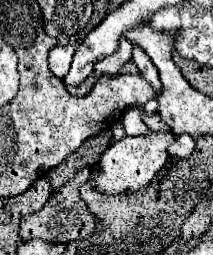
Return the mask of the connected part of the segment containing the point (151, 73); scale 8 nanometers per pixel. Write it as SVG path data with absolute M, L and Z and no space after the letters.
M134 46L132 60L136 62L136 66L140 68L140 74L150 82L152 90L154 90L154 92L156 92L156 96L158 96L158 94L162 92L162 84L160 84L160 80L158 80L158 70L156 70L156 66L152 64L152 60L148 58L148 54L144 54L144 50L140 52L140 48L138 48L138 46Z

